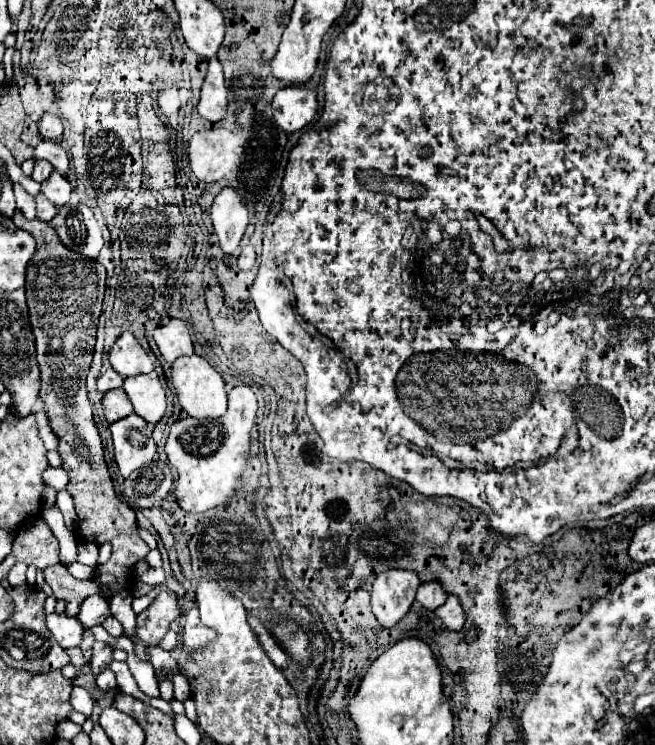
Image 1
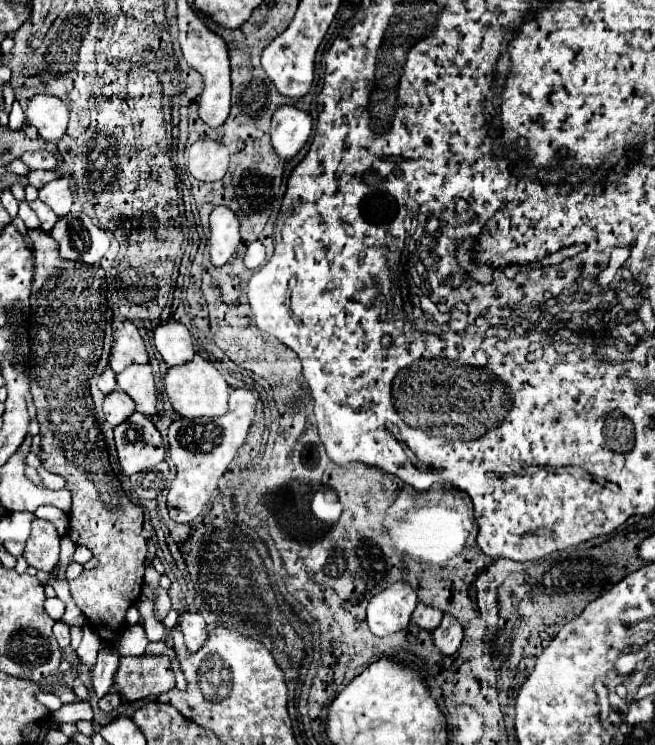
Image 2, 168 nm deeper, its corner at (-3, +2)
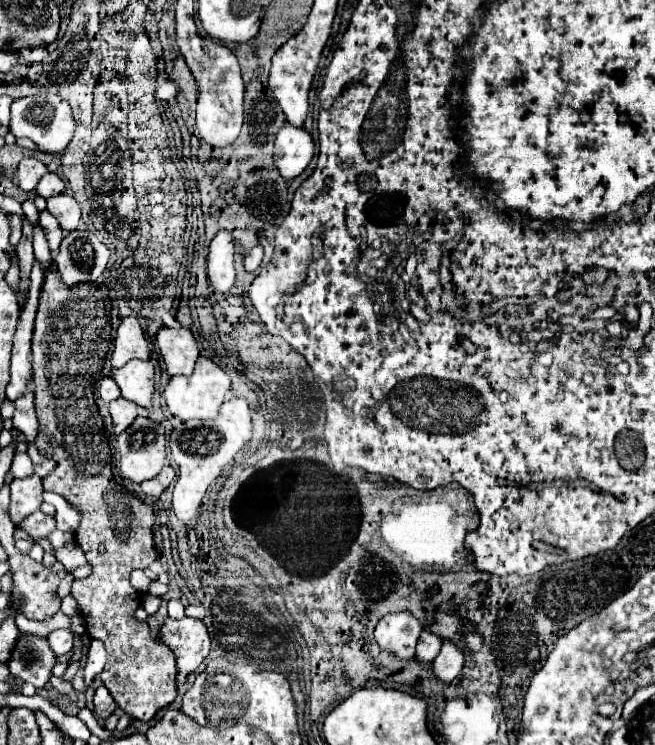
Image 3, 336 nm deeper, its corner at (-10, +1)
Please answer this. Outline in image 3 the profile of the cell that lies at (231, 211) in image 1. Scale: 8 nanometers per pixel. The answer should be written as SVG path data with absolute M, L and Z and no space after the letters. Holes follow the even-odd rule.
M220 230L212 244L210 244L210 252L208 252L208 278L210 284L226 294L230 292L230 288L234 286L234 240L230 236L230 232Z

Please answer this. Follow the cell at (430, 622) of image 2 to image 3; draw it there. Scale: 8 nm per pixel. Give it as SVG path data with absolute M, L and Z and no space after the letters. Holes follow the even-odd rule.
M422 630L420 642L416 646L416 660L432 664L434 658L438 656L438 652L440 652L440 646L442 646L442 640L436 634L432 634L428 630Z

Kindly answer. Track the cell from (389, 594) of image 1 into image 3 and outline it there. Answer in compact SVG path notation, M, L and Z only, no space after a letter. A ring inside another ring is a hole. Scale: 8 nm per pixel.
M398 612L384 616L376 630L374 638L378 646L400 660L414 658L414 648L420 638L422 624L410 612Z

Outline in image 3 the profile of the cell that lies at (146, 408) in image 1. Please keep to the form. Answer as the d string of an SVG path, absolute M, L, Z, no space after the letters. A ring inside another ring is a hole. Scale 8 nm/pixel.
M130 360L122 368L114 368L110 378L122 390L122 398L148 408L154 394L154 366L148 360Z

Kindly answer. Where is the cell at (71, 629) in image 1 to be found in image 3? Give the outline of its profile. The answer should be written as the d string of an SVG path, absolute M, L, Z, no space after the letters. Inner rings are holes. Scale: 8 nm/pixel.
M54 630L52 634L48 634L48 644L56 656L64 656L72 650L74 636L70 630Z

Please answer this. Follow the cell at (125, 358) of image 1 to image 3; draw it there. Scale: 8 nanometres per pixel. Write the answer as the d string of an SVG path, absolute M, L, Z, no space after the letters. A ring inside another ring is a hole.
M134 316L122 318L120 326L116 330L114 338L114 352L112 352L112 366L120 368L132 358L148 360L150 358L150 348L144 338L144 332Z

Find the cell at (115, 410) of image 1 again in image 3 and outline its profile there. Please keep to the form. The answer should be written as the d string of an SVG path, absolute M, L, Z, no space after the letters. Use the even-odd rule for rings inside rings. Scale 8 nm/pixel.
M124 398L110 402L108 408L110 408L110 416L112 416L112 422L114 422L116 434L122 434L134 422L134 418L138 414L138 406L134 402L124 400Z

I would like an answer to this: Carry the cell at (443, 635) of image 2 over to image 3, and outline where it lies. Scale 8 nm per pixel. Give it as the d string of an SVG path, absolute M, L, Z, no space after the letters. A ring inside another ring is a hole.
M446 642L436 660L432 662L432 670L442 682L452 682L460 674L462 666L464 666L464 656L452 642Z

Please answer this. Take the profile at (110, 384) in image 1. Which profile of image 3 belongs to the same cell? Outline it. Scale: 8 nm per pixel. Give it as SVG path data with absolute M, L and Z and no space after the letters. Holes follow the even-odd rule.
M102 378L100 380L100 386L98 386L98 394L100 394L100 398L108 404L108 402L112 402L112 400L116 400L116 398L120 398L120 388L116 386L116 382L112 382L112 378Z

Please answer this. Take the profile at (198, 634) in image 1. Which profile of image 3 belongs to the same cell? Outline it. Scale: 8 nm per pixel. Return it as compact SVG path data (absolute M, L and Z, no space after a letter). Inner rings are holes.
M166 618L160 626L160 640L174 652L178 674L190 676L210 654L212 642L202 620Z

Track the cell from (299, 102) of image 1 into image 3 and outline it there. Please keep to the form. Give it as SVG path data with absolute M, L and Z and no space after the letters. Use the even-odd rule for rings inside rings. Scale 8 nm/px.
M284 124L284 126L280 128L280 132L278 132L278 136L276 136L276 148L274 148L274 162L276 162L276 168L278 168L280 176L282 176L284 180L294 180L296 176L300 176L300 174L306 170L306 166L310 164L312 156L314 156L312 136L310 136L304 128L296 130L294 126Z

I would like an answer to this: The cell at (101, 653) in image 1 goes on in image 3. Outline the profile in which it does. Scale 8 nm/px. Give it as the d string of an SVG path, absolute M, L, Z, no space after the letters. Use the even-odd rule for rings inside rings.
M104 686L96 688L96 696L94 696L94 714L102 720L106 720L110 714L116 712L116 702L114 698L108 694L108 690L104 690Z

